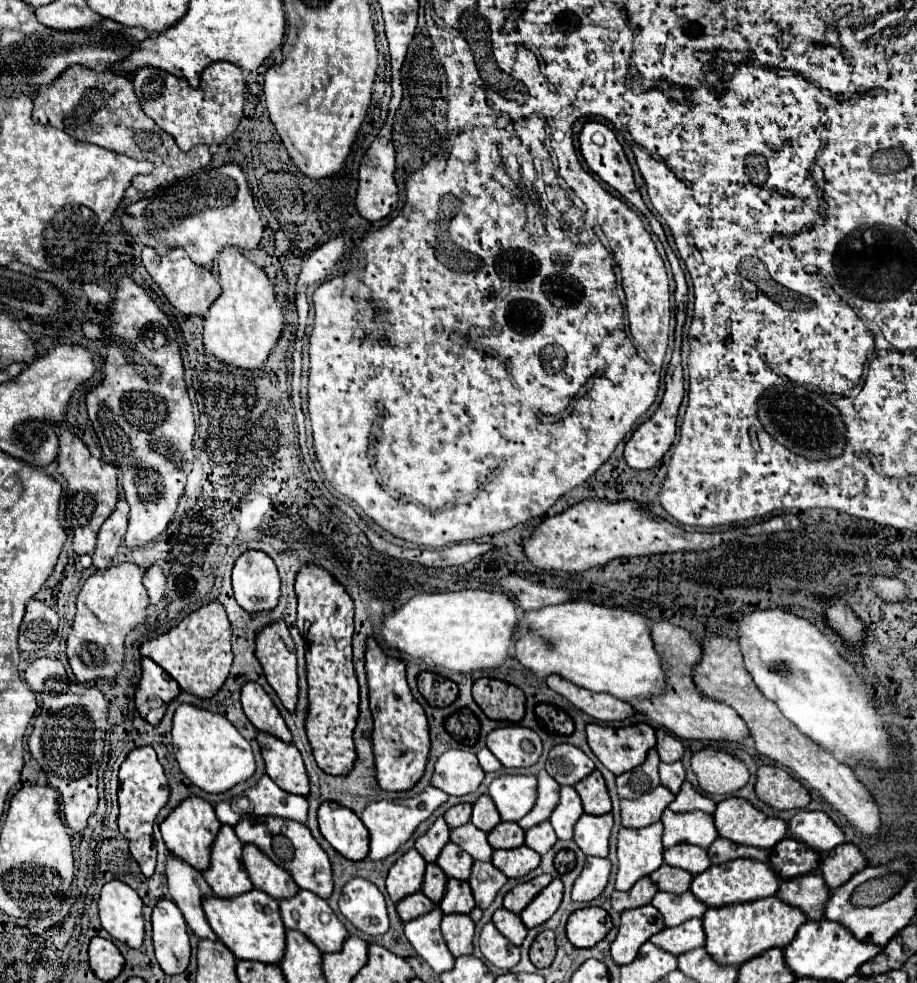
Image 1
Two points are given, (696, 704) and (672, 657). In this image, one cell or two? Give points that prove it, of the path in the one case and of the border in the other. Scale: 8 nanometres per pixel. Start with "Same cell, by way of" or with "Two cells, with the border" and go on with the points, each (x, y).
Same cell, by way of (679, 682)

